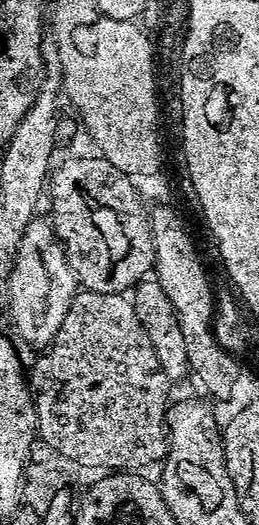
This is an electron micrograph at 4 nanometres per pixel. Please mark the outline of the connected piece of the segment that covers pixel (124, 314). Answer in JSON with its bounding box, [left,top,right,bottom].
[31,292,171,471]

